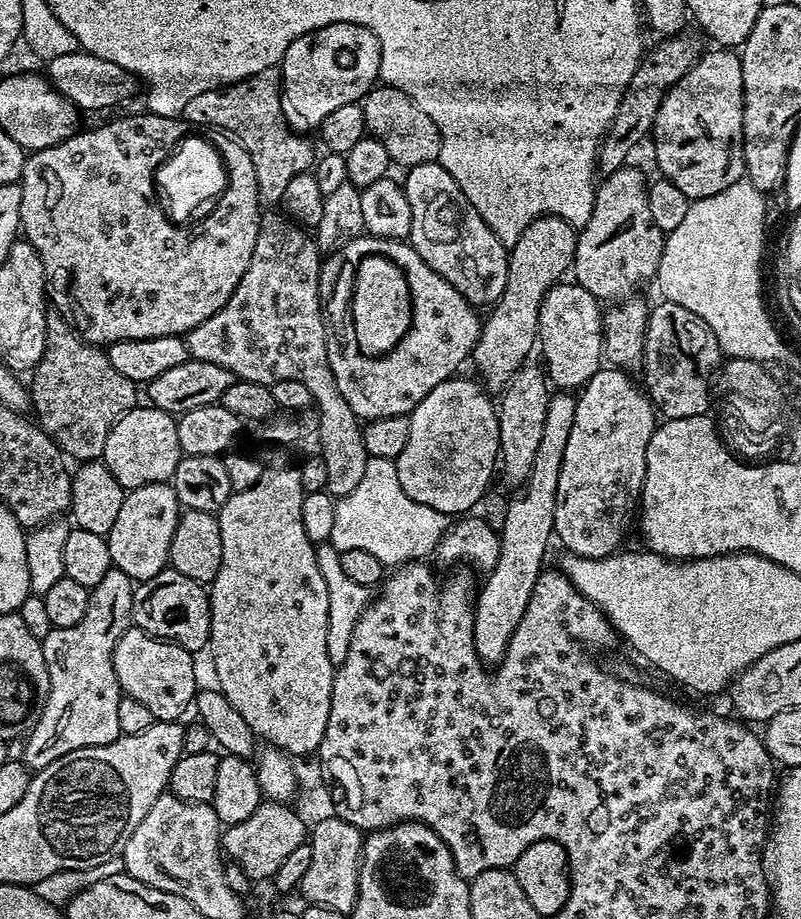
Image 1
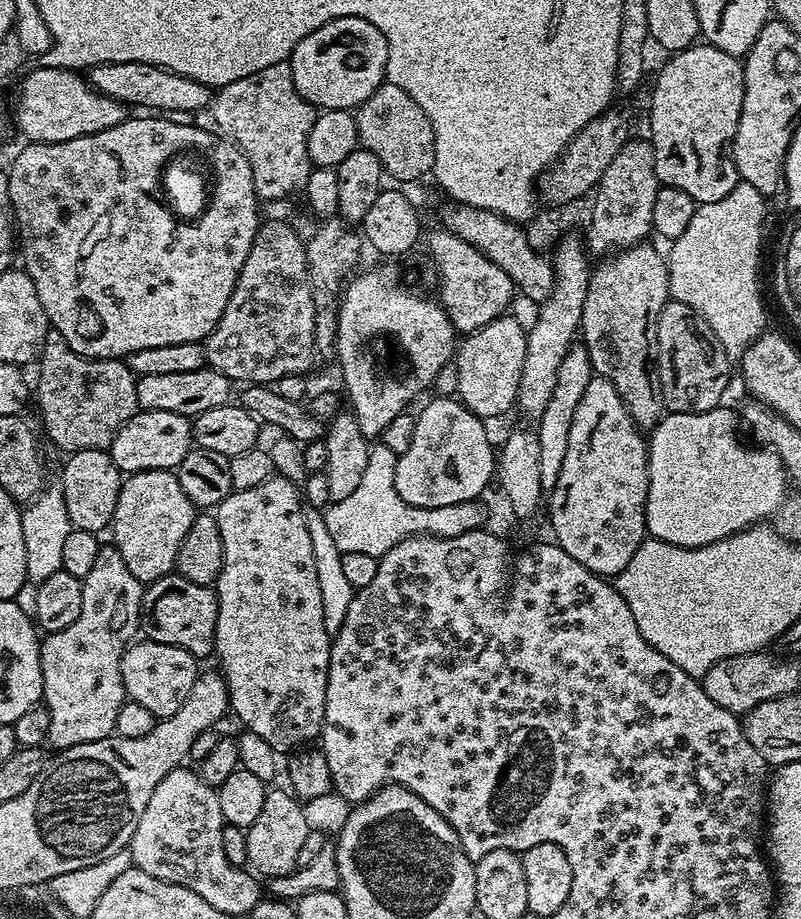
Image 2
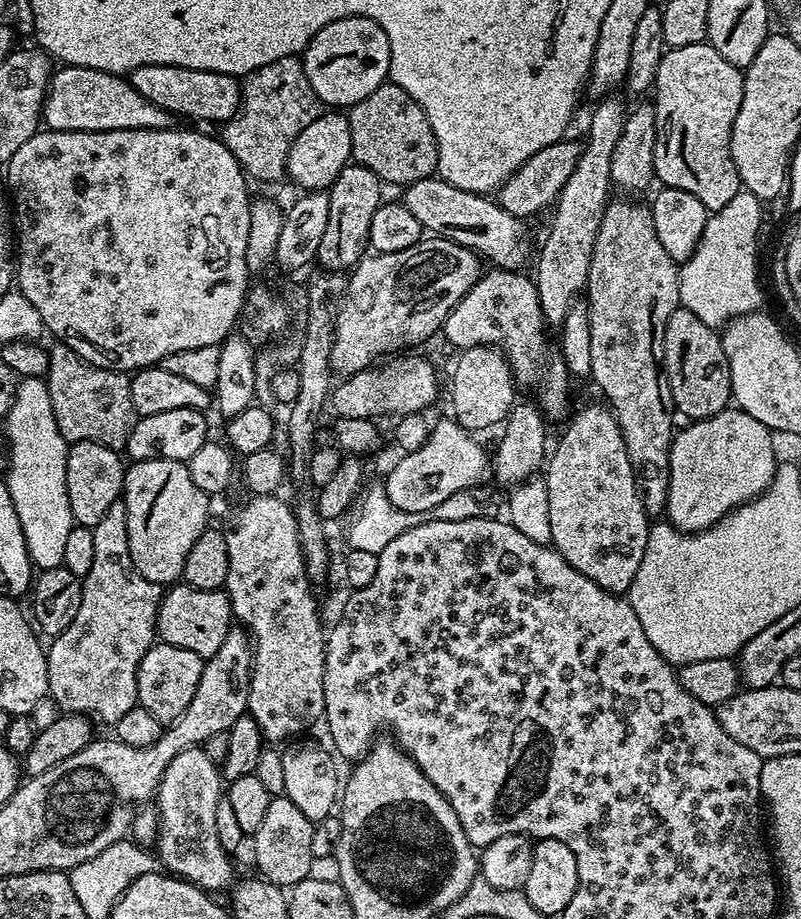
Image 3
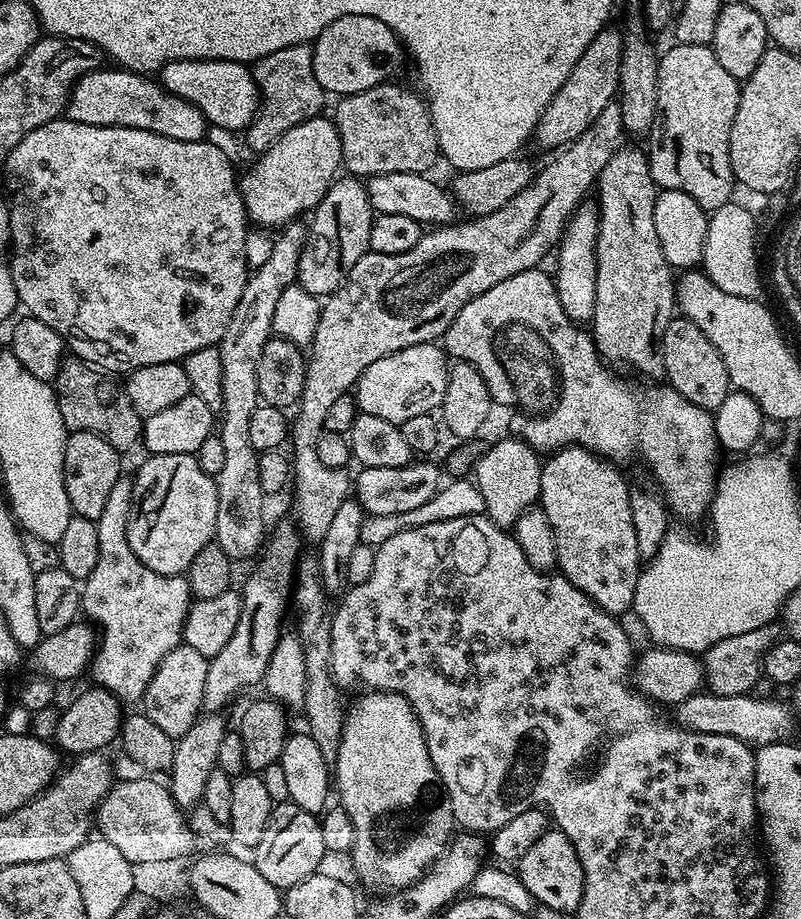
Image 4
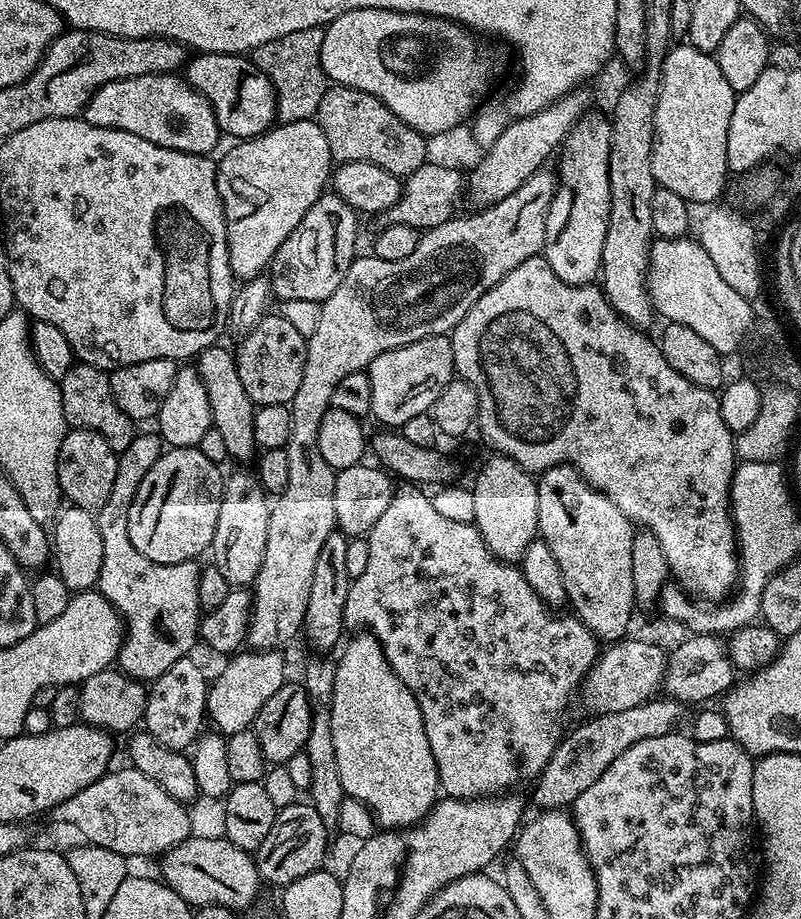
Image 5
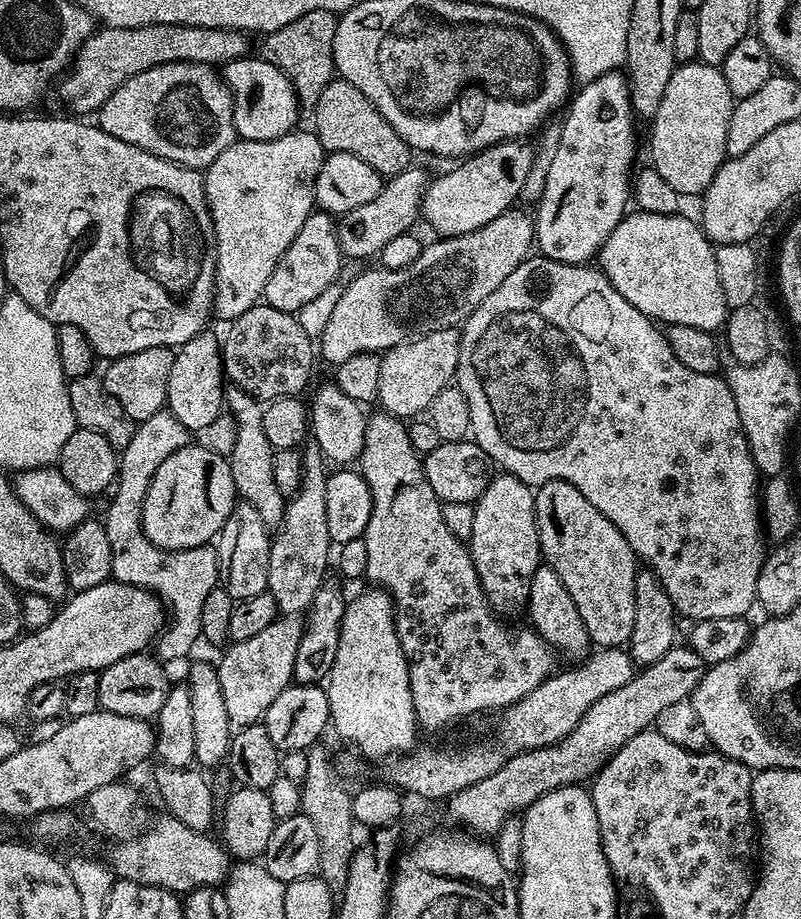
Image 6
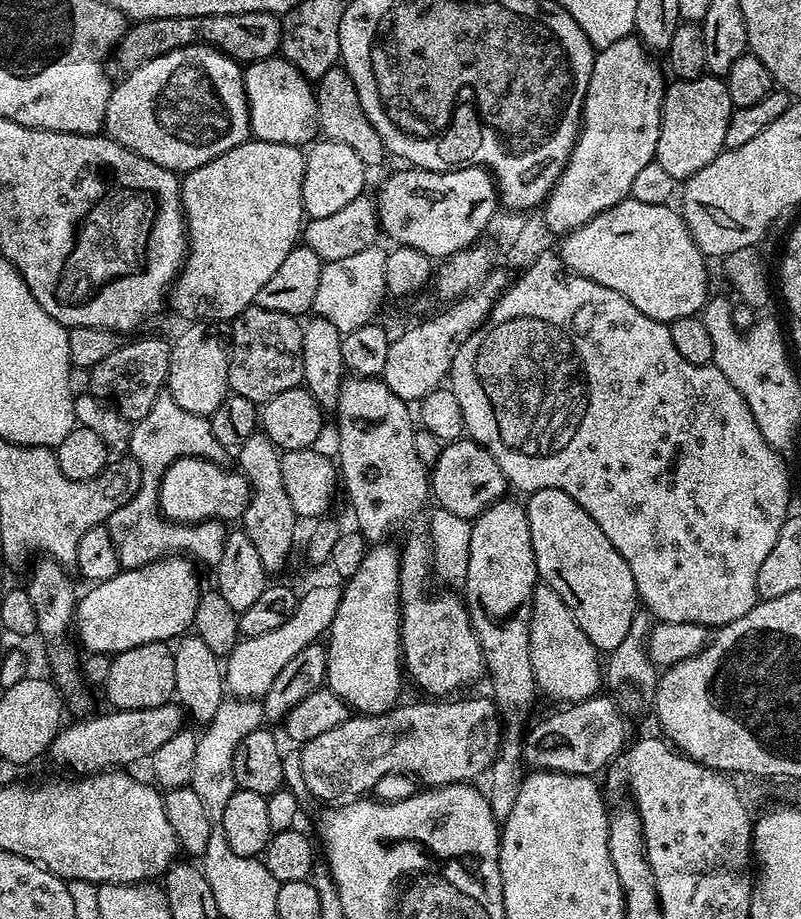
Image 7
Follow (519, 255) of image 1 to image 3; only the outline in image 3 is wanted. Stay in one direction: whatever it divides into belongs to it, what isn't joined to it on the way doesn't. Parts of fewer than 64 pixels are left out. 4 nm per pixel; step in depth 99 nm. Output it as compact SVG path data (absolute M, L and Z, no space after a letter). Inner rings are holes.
M466 348L459 353L452 368L452 412L456 423L473 434L481 434L487 428L503 425L508 411L517 403L518 385L512 379L508 360L499 348Z

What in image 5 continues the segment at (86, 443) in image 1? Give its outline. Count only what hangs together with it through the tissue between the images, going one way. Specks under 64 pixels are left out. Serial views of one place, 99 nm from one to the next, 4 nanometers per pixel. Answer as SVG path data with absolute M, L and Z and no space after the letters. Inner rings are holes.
M76 362L58 383L64 423L69 429L85 428L102 434L117 454L124 452L126 446L130 446L130 442L138 435L138 428L114 398L112 377L105 369Z

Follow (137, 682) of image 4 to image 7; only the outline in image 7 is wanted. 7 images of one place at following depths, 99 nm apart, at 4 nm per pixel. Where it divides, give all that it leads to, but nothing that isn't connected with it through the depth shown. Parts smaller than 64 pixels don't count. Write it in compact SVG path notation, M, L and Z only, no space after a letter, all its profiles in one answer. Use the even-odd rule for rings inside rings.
M167 390L162 391L154 406L150 406L146 418L133 423L130 455L142 470L142 486L134 493L130 502L119 507L104 525L118 550L121 567L141 568L156 560L179 554L197 563L202 562L208 568L214 568L222 558L227 525L218 520L204 520L191 525L174 524L159 513L160 479L170 465L187 456L217 462L223 461L223 456L226 456L226 450L220 445L218 438L214 438L211 419L190 414L190 410L182 410L182 406L174 402Z

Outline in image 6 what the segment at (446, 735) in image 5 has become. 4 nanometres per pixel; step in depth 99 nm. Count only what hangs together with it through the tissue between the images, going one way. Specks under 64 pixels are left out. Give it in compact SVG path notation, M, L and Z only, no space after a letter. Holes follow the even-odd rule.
M387 414L379 415L369 415L367 417L364 445L362 446L362 454L358 461L358 471L363 476L368 487L368 493L372 499L370 522L366 526L362 537L366 542L366 570L364 571L364 576L367 579L372 579L369 581L375 587L383 588L388 593L389 599L392 600L392 614L396 620L396 634L398 642L402 646L402 654L406 658L406 666L410 674L410 694L414 698L416 722L421 729L429 728L430 731L436 732L439 728L448 728L451 724L456 724L459 720L466 719L467 716L478 715L479 712L499 713L501 710L509 708L514 702L521 700L526 694L530 694L530 690L534 690L534 686L546 682L548 676L553 675L552 656L554 657L554 652L537 632L532 631L531 627L523 626L524 628L508 629L504 625L507 623L497 613L492 611L492 607L488 605L487 598L484 597L482 586L478 582L478 576L472 561L472 553L469 552L467 543L459 540L450 530L450 526L446 526L446 522L442 518L442 501L436 497L430 482L426 478L421 453L416 452L414 446L410 446L410 438L408 437L405 421Z

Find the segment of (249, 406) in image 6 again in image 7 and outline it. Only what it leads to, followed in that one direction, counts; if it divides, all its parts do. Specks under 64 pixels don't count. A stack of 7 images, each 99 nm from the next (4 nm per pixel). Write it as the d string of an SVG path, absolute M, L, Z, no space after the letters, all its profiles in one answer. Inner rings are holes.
M258 430L238 450L240 456L239 471L248 479L252 488L252 497L242 517L242 531L254 544L265 572L275 574L288 564L288 555L292 552L292 543L296 540L298 517L294 506L290 506L290 497L286 495L286 486L282 486L282 466L280 449L270 442L270 438Z

